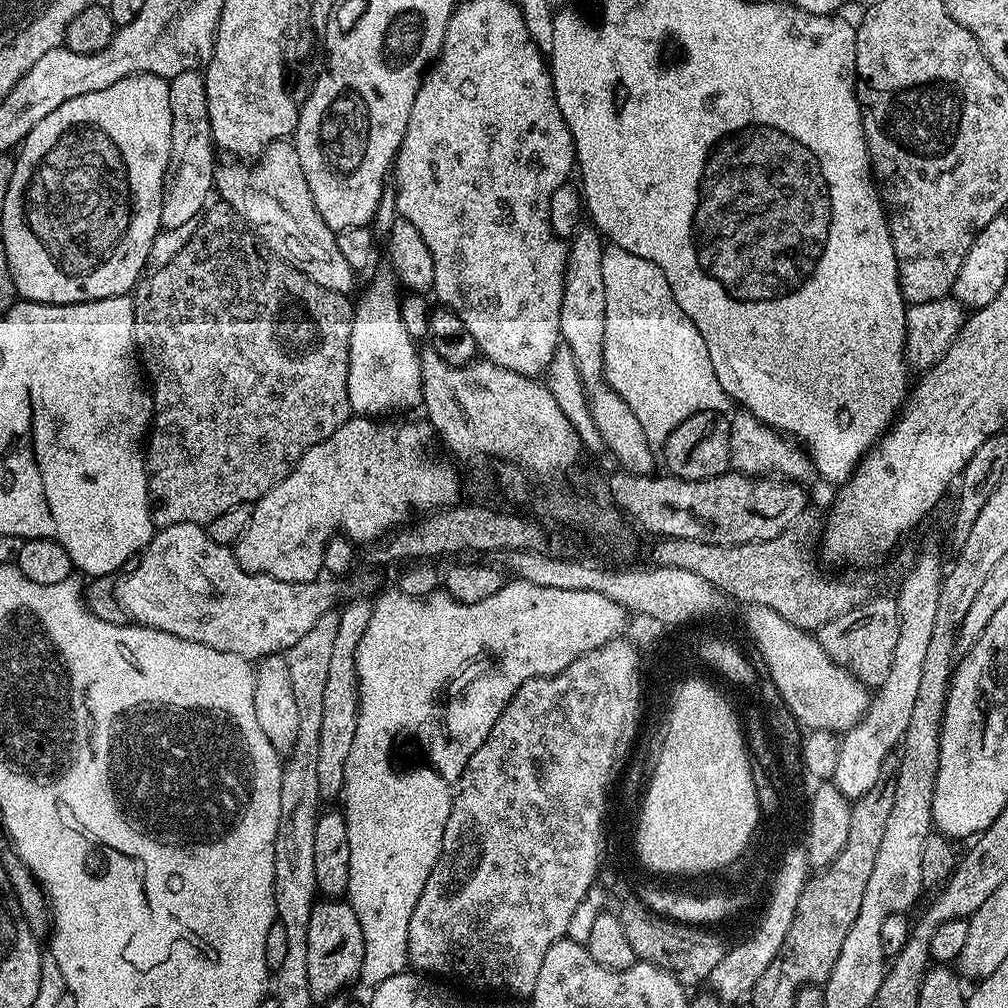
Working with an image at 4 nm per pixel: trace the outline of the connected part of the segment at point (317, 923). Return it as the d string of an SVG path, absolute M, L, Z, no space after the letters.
M328 900L325 904L316 902L312 905L309 916L308 953L306 954L306 978L310 978L310 994L313 1001L327 1002L341 995L343 988L348 988L366 968L364 958L364 935L362 926L356 917L356 911L347 902L339 904L336 900Z

